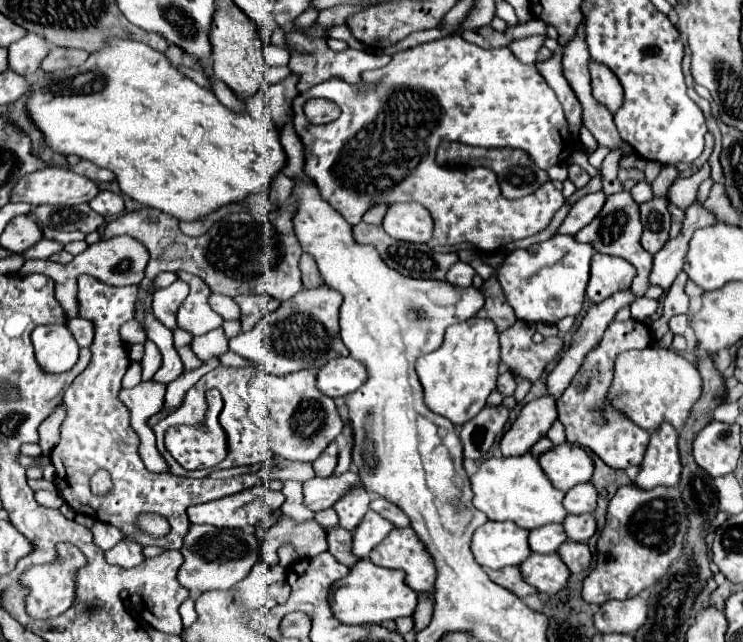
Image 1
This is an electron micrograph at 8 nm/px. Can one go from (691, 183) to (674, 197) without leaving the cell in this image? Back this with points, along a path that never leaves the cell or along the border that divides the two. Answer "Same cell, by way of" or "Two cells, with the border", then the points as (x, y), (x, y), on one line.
Same cell, by way of (682, 188)

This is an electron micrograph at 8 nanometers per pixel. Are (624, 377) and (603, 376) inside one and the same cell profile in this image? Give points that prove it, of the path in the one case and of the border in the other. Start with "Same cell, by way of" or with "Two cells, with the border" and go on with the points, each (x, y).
Two cells, with the border (612, 404), (609, 399), (609, 389), (612, 387), (613, 384), (615, 361), (618, 359), (618, 356), (621, 353), (624, 353), (625, 351), (632, 351)

